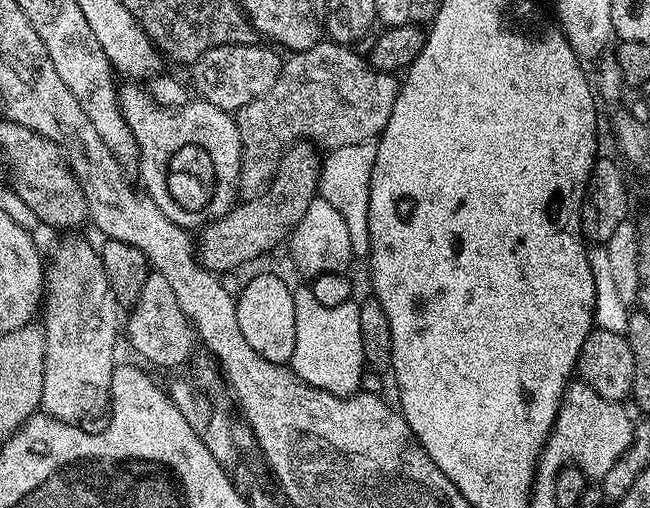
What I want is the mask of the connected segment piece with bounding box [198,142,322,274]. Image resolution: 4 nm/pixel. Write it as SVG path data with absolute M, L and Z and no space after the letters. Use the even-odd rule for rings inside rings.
M308 142L293 144L281 158L276 175L265 192L252 200L237 203L231 212L199 229L198 259L201 266L211 272L225 274L247 260L258 259L263 252L291 237L302 214L306 214L306 206L310 206L310 202L318 196L322 160L319 155L316 157L315 151L317 149Z

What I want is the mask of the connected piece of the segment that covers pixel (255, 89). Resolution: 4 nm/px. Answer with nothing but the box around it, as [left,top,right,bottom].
[191,44,282,114]

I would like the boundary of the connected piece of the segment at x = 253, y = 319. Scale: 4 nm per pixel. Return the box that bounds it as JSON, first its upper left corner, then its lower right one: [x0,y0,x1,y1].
[236,272,294,364]

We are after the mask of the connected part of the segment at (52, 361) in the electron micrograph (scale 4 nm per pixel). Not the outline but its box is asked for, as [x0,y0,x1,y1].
[42,240,122,422]

